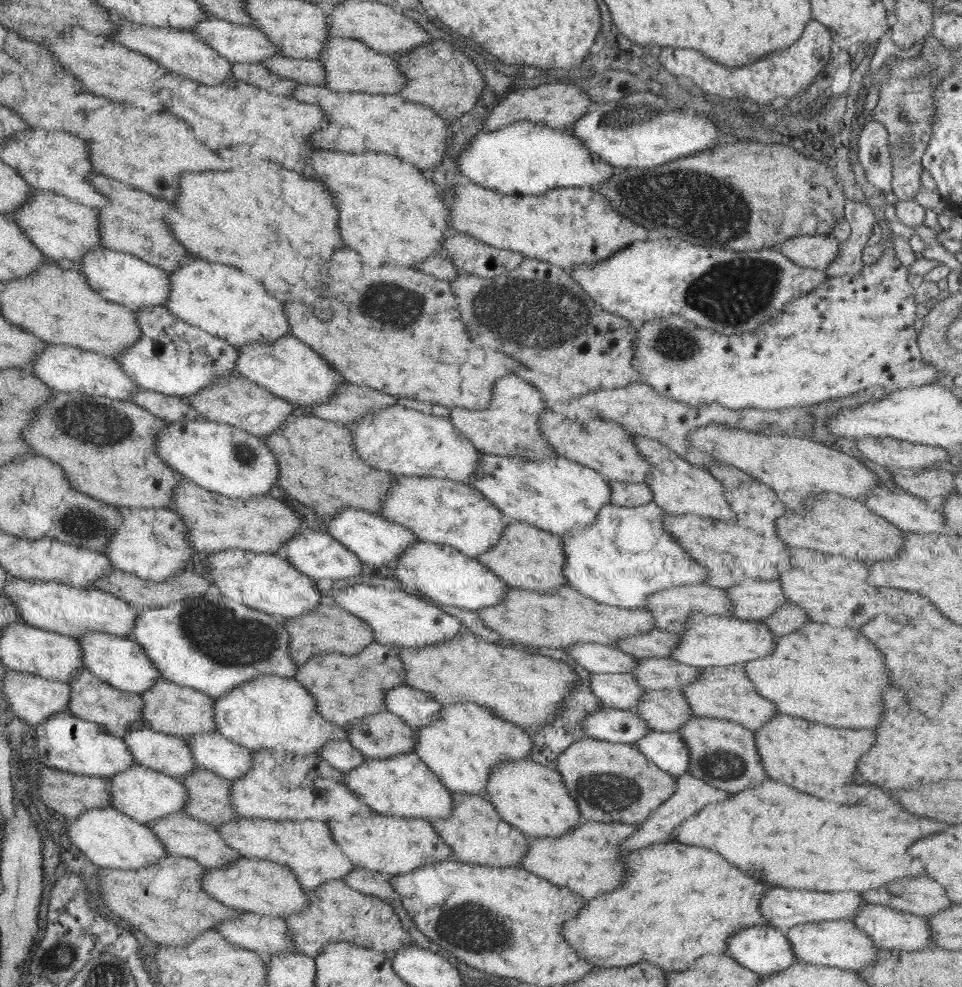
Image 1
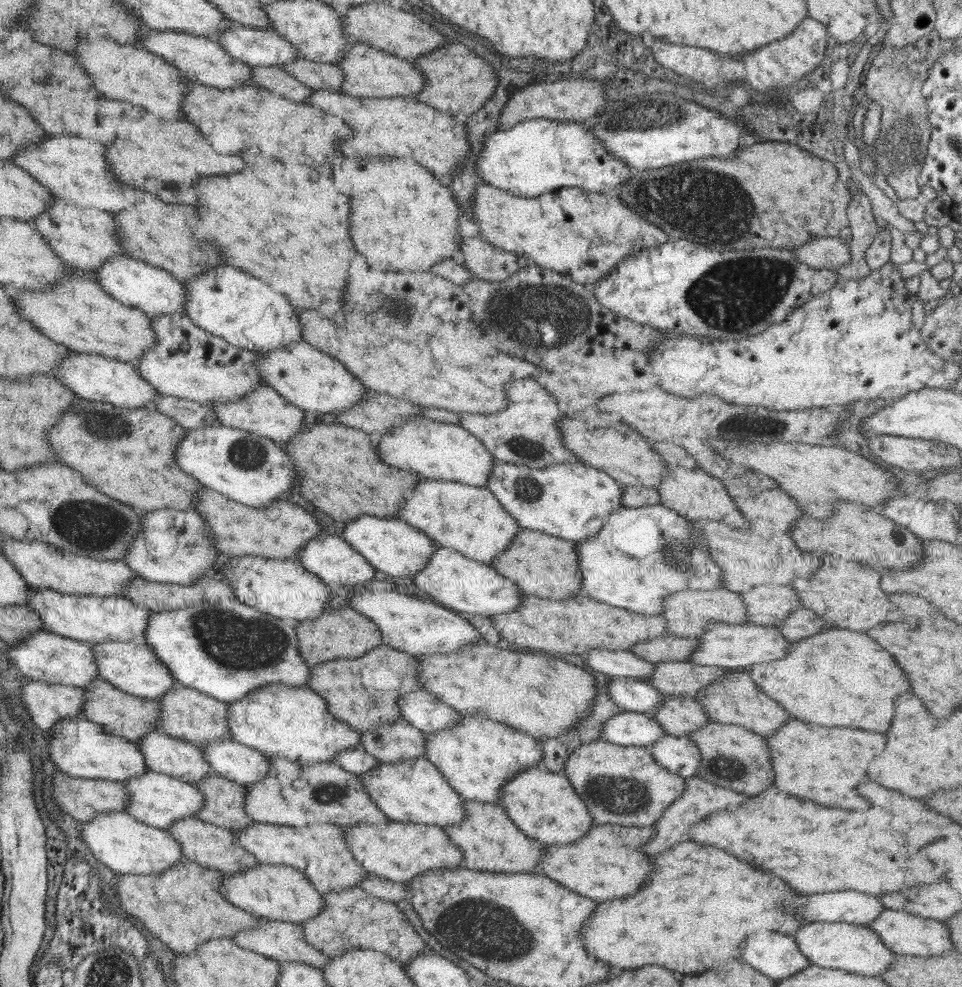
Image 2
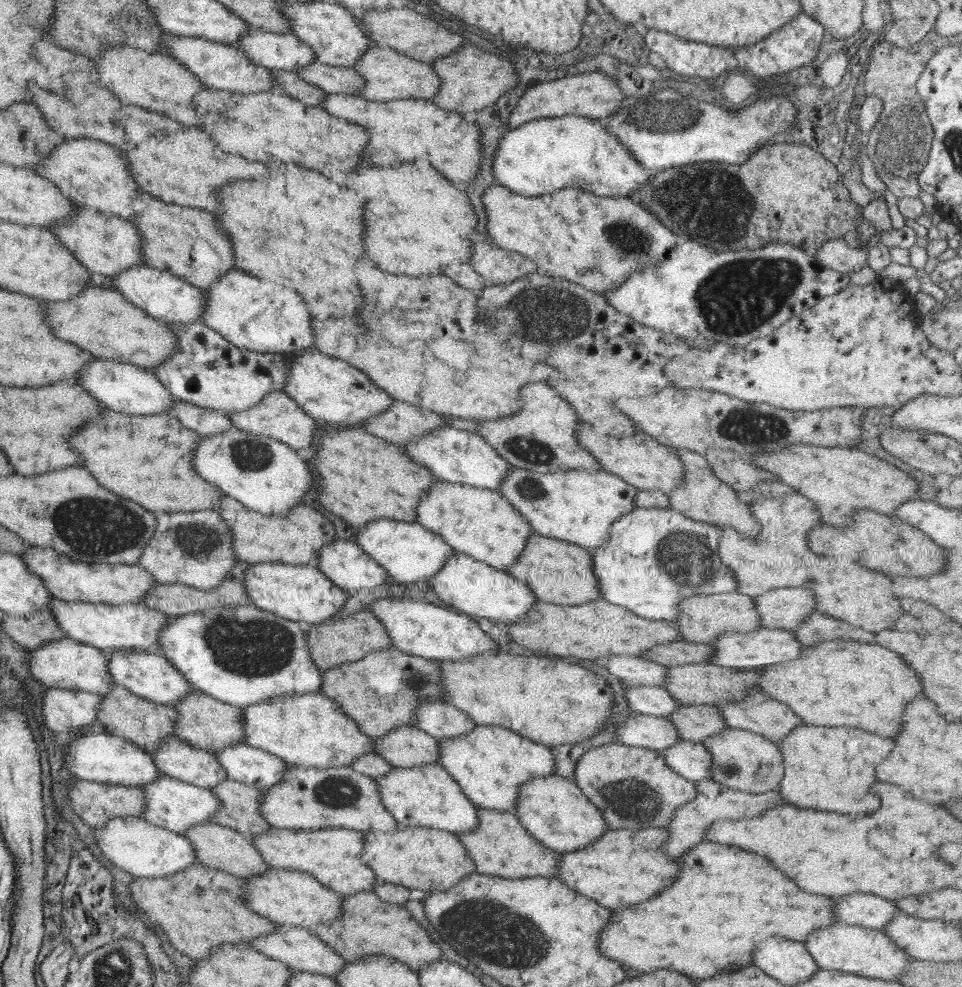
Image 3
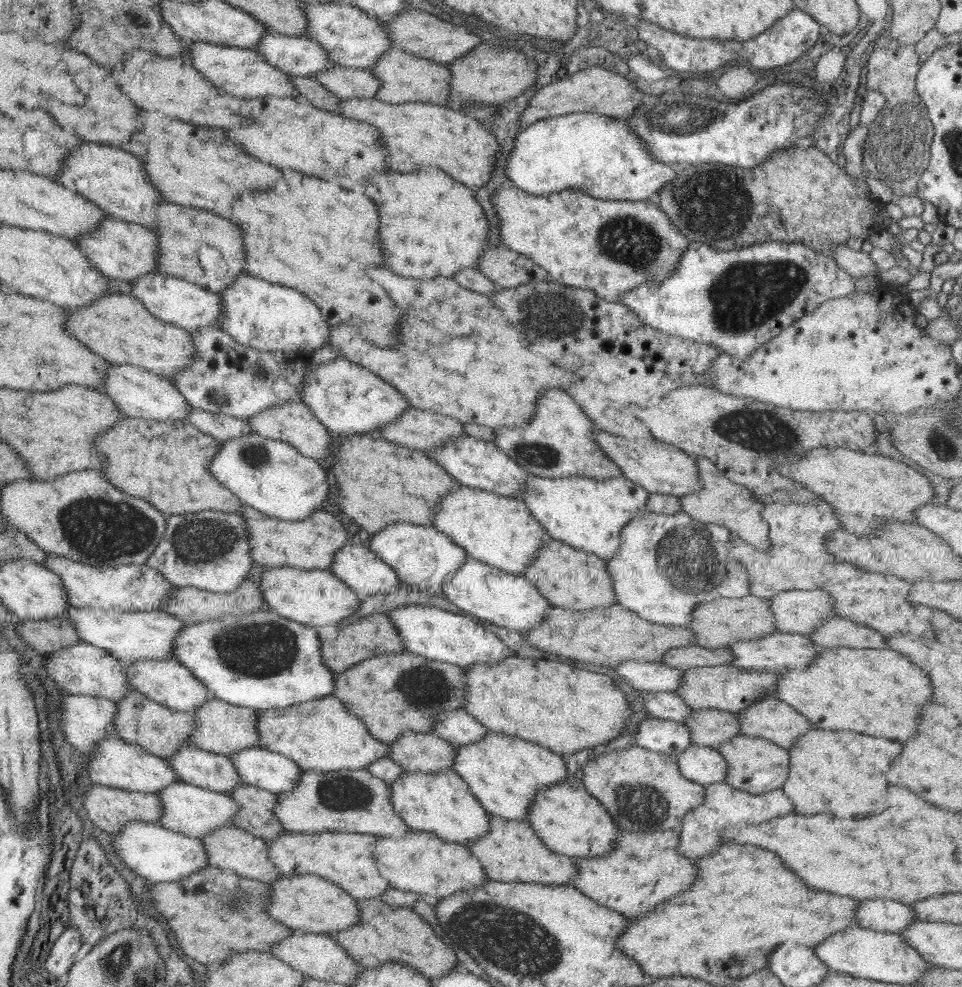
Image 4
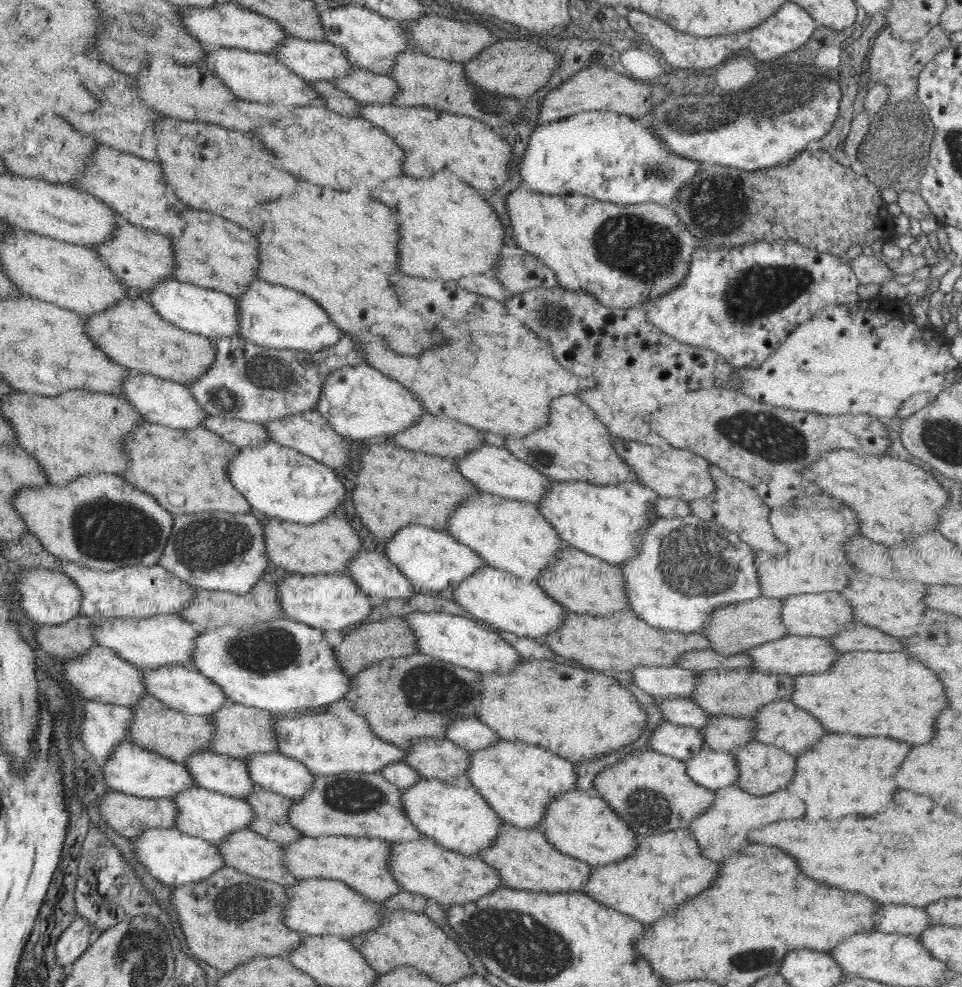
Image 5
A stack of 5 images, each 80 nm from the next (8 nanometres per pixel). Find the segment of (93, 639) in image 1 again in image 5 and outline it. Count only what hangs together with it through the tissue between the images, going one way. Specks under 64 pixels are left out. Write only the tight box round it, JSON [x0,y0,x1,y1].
[141,664,232,717]

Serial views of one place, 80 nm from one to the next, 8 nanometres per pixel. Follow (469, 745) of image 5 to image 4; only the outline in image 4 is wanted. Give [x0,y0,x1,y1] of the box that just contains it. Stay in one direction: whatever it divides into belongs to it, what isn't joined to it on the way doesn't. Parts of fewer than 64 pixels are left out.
[433,709,489,746]

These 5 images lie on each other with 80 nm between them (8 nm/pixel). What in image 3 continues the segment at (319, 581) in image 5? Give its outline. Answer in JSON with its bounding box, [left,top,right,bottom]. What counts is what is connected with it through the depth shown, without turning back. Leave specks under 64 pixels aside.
[242,562,351,625]

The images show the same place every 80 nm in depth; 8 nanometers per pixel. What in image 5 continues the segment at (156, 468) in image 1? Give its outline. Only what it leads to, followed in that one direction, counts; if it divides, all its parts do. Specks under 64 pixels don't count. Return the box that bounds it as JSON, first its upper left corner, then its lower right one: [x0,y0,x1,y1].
[122,421,254,516]

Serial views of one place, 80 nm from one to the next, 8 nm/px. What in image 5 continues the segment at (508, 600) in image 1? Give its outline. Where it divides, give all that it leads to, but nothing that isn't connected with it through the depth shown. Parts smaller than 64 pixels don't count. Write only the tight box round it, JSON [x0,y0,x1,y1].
[540,606,711,672]

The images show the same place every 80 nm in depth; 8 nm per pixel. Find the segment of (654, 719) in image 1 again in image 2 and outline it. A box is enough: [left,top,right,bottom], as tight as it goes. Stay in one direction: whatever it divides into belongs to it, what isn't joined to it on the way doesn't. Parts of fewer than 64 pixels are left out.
[652,694,714,737]

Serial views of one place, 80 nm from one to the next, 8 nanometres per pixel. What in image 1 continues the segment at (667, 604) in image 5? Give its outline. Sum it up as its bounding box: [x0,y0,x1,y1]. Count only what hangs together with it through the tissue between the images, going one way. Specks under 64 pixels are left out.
[561,502,706,610]

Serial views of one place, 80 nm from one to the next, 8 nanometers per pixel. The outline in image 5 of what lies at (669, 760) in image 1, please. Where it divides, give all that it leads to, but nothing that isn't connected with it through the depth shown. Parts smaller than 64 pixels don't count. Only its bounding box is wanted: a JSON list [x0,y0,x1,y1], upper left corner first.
[685,747,738,791]

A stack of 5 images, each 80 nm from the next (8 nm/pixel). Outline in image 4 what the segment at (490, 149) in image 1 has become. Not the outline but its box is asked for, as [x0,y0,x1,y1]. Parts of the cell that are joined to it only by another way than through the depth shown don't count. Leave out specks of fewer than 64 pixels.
[504,112,684,200]

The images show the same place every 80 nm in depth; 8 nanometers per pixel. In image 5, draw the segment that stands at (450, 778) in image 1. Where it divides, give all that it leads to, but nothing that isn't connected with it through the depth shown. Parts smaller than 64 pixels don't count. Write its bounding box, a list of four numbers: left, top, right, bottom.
[466,739,578,829]

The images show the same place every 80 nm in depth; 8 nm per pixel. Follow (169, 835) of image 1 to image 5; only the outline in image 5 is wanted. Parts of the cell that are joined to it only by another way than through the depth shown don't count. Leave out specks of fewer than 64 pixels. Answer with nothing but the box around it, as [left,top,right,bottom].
[216,828,299,886]

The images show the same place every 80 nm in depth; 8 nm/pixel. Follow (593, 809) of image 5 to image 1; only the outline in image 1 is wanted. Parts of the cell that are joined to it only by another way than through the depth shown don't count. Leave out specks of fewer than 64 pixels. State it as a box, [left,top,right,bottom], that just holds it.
[485,757,582,838]

